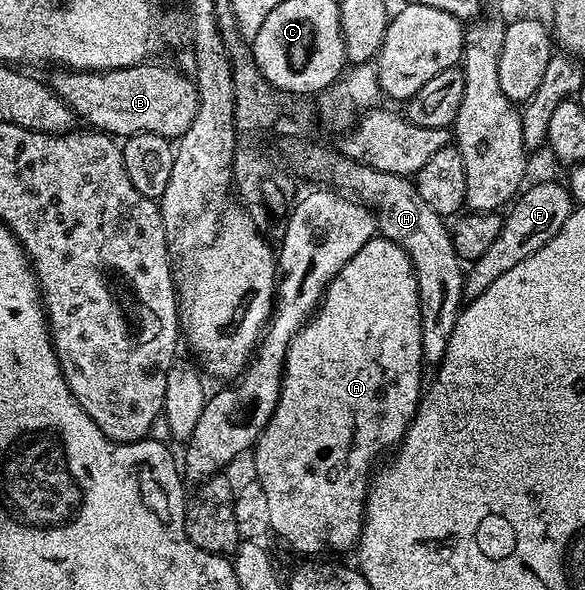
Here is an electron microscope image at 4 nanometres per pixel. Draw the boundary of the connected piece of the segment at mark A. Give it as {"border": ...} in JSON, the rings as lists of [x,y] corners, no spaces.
{"border":[[[374,238],[366,242],[363,250],[335,274],[335,278],[327,286],[325,297],[321,299],[321,307],[308,324],[301,327],[285,359],[285,375],[281,378],[279,402],[261,432],[255,447],[252,449],[253,468],[257,471],[257,480],[261,483],[261,492],[265,495],[265,516],[277,536],[282,536],[297,552],[305,554],[329,554],[325,552],[345,552],[354,547],[361,539],[361,525],[365,523],[365,498],[369,494],[373,463],[385,451],[396,449],[405,439],[405,431],[417,414],[417,405],[423,395],[421,384],[421,315],[419,314],[419,290],[415,270],[409,255],[395,242],[384,238]]]}

